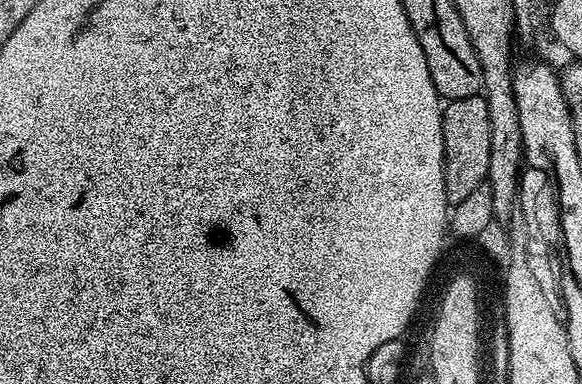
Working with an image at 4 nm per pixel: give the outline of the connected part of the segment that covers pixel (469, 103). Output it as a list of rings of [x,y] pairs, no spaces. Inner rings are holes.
[[[479,94],[472,98],[456,98],[442,110],[444,134],[444,186],[451,205],[464,202],[472,190],[487,183],[488,153],[492,150],[492,126],[488,118],[488,102]]]

